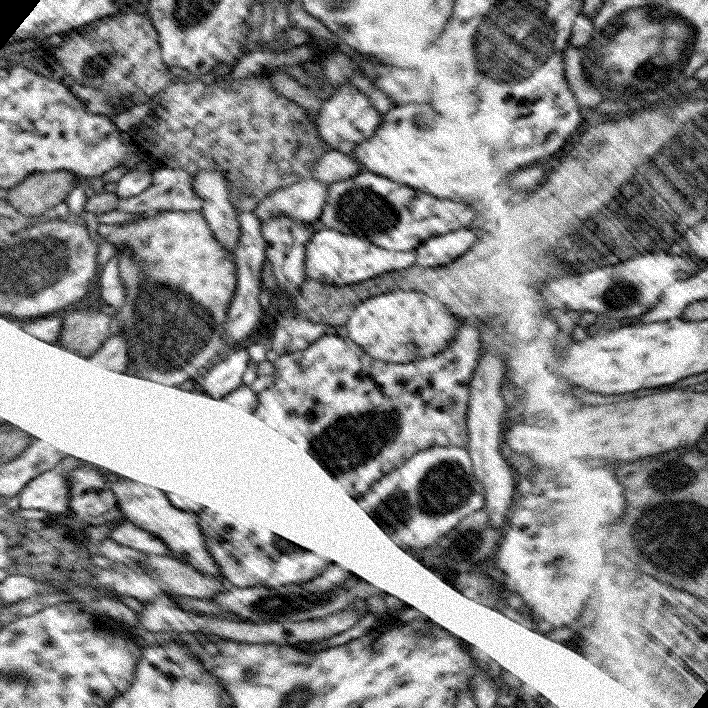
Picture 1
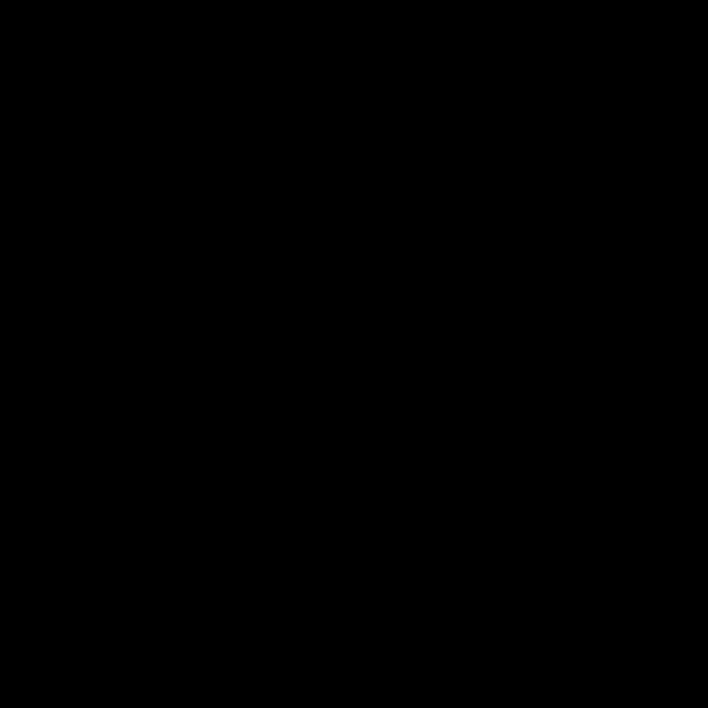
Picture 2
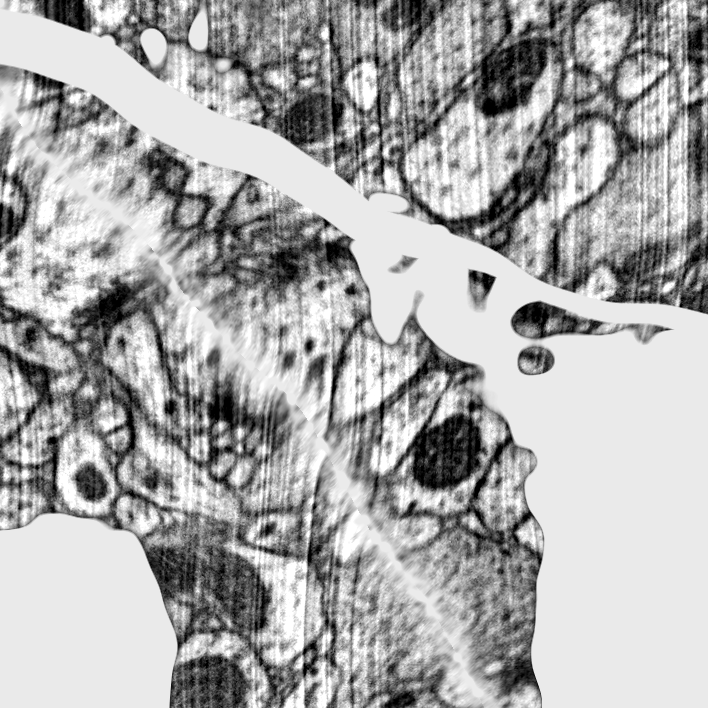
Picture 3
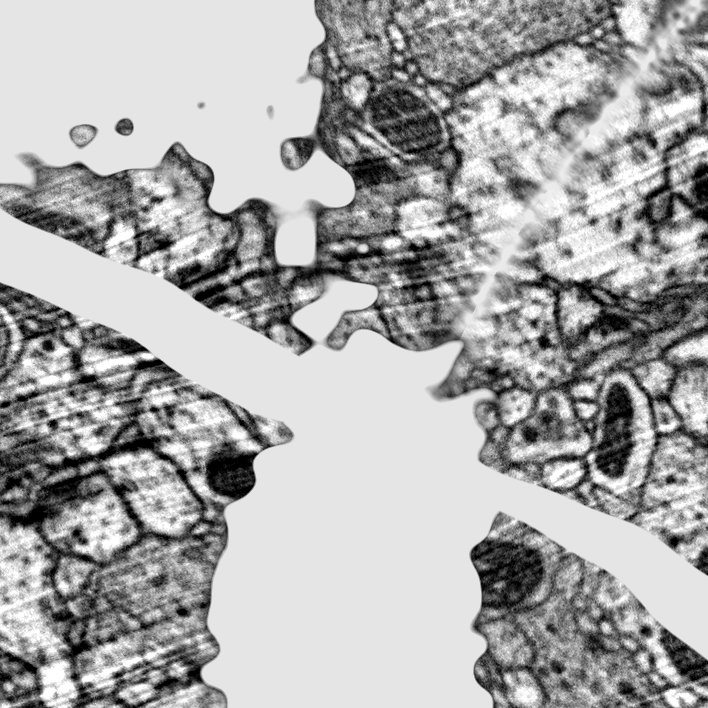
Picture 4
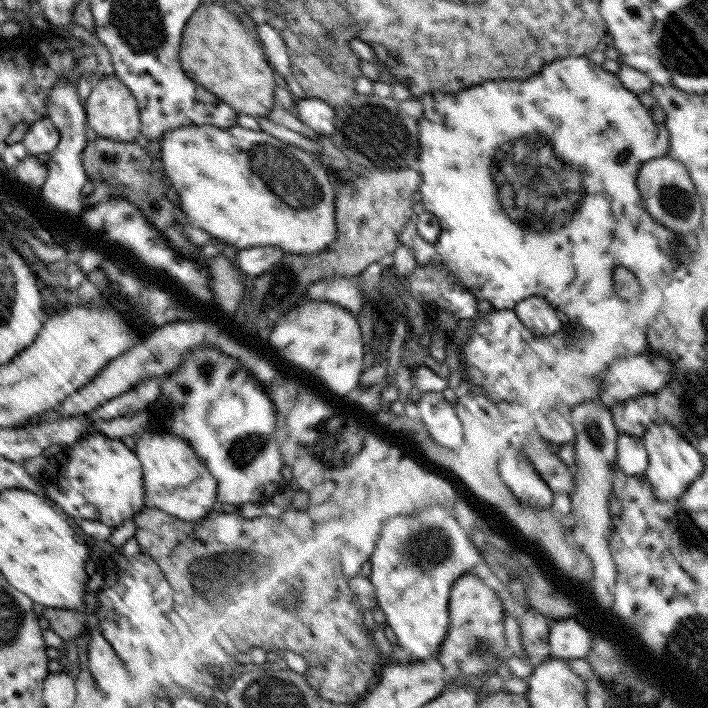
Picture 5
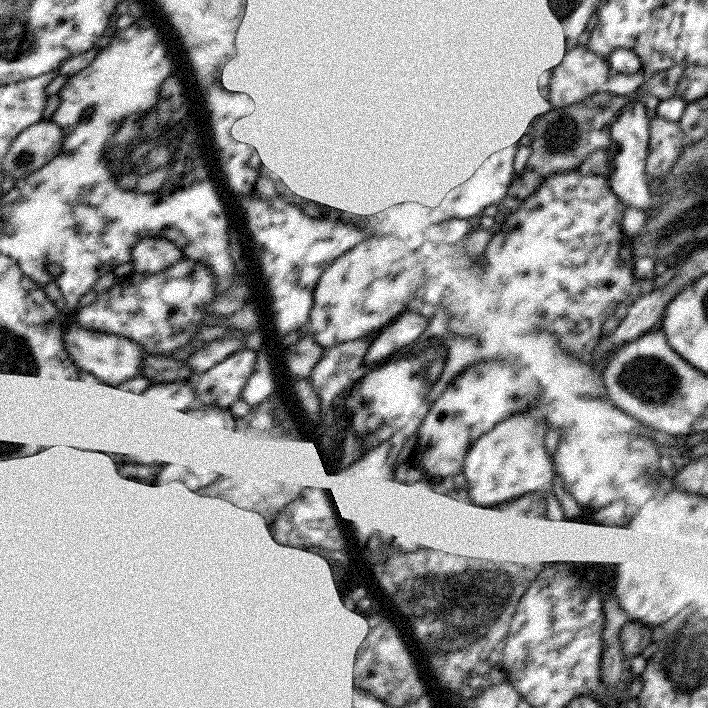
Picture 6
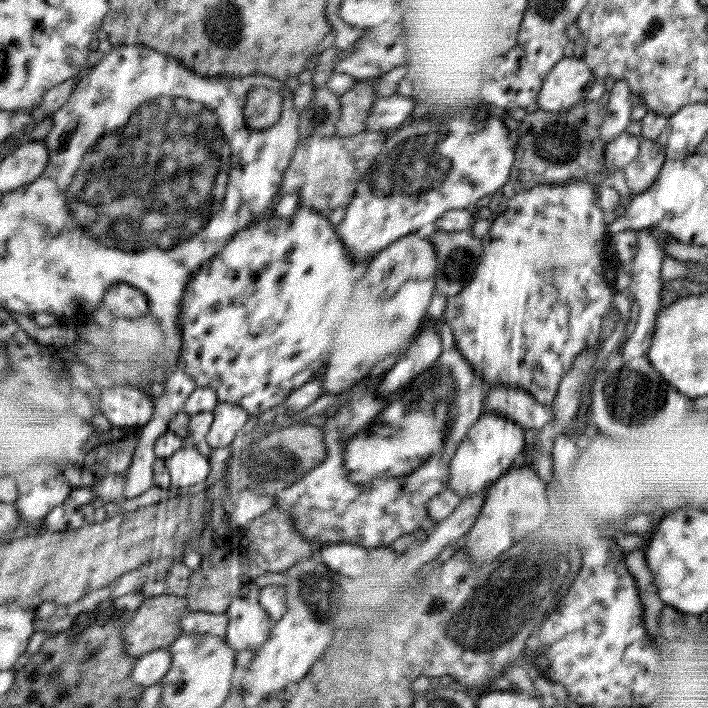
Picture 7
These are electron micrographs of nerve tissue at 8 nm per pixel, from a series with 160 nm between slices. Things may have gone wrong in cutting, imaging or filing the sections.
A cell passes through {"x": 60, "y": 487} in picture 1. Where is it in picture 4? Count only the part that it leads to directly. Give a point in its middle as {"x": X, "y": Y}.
{"x": 562, "y": 475}

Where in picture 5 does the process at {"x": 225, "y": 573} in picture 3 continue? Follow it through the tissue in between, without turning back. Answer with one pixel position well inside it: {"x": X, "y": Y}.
{"x": 414, "y": 568}

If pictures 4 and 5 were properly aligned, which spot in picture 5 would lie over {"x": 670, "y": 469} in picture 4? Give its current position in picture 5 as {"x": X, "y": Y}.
{"x": 644, "y": 521}

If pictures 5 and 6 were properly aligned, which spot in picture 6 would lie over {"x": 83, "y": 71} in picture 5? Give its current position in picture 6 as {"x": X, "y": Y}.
{"x": 617, "y": 24}

